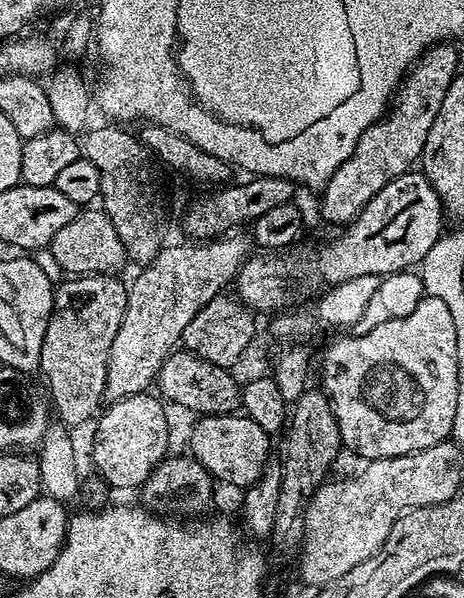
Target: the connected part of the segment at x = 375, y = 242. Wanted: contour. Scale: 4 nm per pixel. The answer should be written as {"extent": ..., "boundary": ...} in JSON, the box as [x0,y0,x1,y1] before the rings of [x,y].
{"extent":[234,169,446,313],"boundary":[[[413,169],[390,181],[374,193],[372,200],[358,213],[353,223],[343,228],[341,235],[320,243],[317,247],[295,248],[297,263],[287,271],[280,257],[254,259],[248,257],[234,280],[235,294],[253,312],[280,313],[291,308],[295,299],[312,295],[329,285],[351,278],[371,275],[387,276],[415,268],[430,253],[445,230],[446,216],[440,195],[430,185],[423,170]]]}

